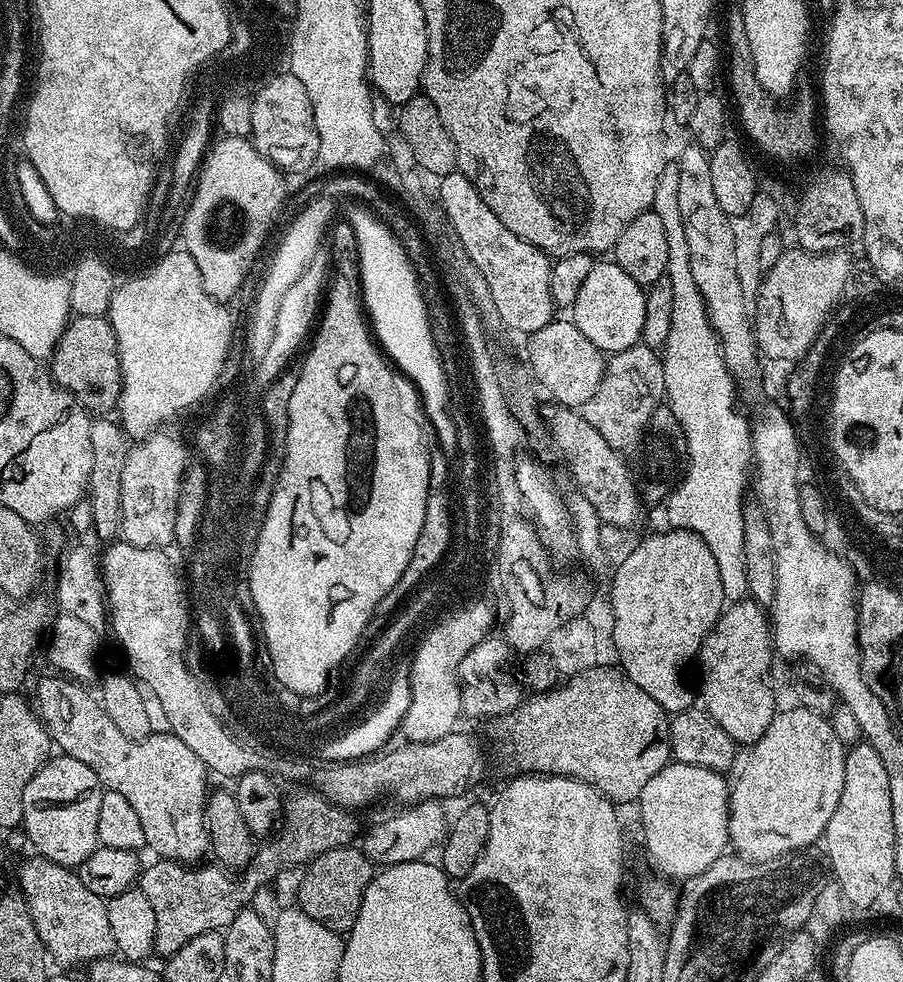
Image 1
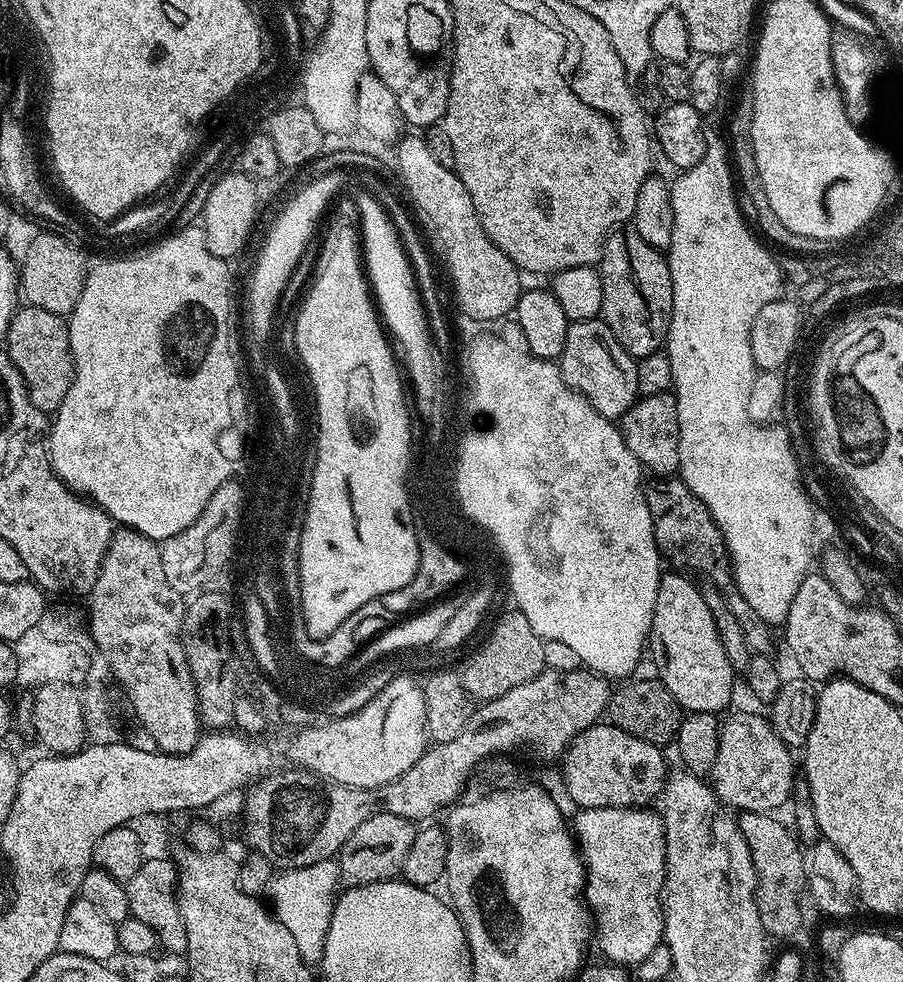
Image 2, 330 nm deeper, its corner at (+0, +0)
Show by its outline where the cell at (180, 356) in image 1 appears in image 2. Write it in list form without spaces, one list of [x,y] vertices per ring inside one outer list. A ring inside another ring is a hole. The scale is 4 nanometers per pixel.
[[[200,232],[174,234],[161,239],[157,244],[160,245],[145,256],[132,256],[129,260],[108,260],[97,268],[93,267],[84,280],[82,294],[75,300],[74,310],[66,320],[74,369],[70,390],[66,390],[66,398],[51,421],[46,447],[48,458],[52,461],[52,469],[67,488],[102,509],[117,525],[132,528],[146,538],[163,542],[187,530],[203,514],[211,496],[236,476],[238,471],[234,450],[228,446],[232,442],[236,385],[234,358],[226,335],[228,275],[224,273],[224,264],[218,264],[215,255],[210,254],[208,240]]]

